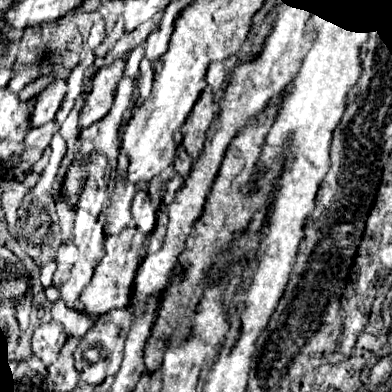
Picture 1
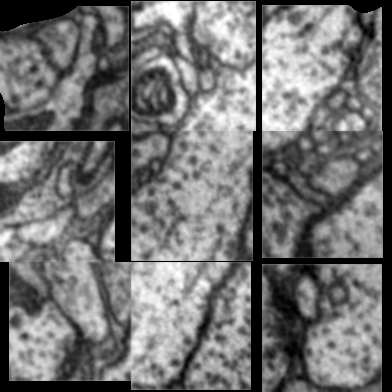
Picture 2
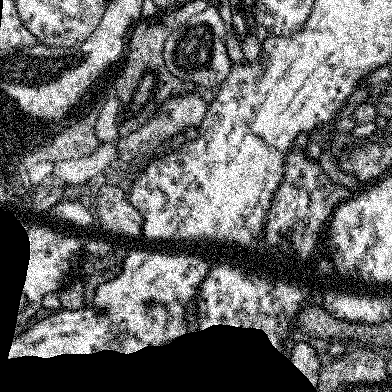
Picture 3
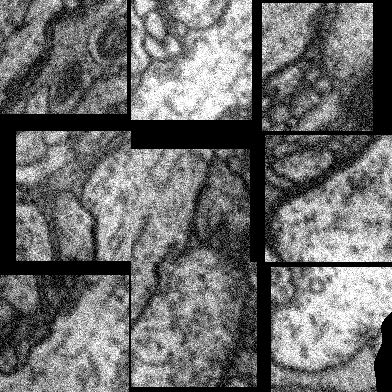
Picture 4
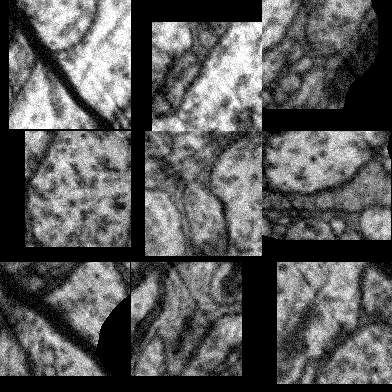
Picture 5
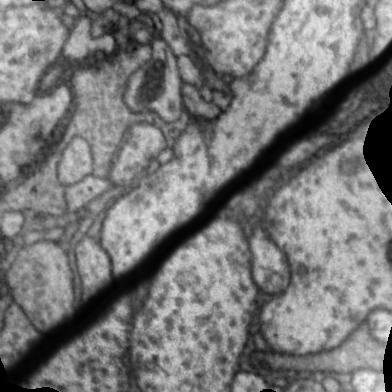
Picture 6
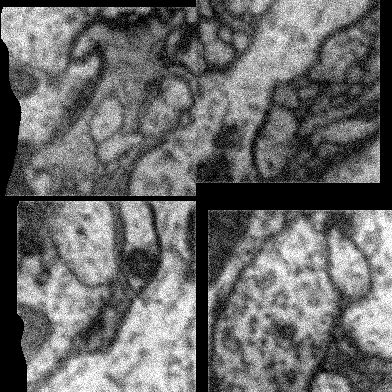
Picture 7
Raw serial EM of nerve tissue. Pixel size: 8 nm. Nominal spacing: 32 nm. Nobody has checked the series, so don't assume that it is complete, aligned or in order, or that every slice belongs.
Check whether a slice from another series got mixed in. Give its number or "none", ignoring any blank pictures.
1

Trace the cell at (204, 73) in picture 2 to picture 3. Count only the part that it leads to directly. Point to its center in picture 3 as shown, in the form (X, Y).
(252, 48)

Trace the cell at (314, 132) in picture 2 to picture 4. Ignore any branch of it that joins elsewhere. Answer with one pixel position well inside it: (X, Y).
(279, 114)

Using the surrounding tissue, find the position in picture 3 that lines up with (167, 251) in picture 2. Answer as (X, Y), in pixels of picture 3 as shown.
(188, 226)

